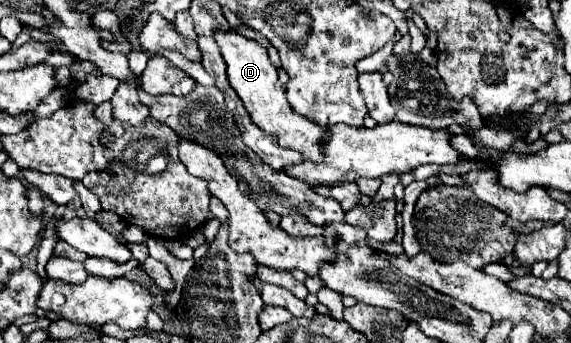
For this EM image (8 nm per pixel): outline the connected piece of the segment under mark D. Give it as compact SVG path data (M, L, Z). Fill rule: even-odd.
M234 31L216 33L216 43L222 51L222 57L228 65L228 81L230 87L236 91L236 95L242 99L244 109L248 111L250 119L266 133L276 135L278 143L286 149L292 149L296 153L300 153L304 159L310 159L314 163L322 161L322 145L324 141L328 141L328 133L324 127L310 123L306 117L294 113L290 109L290 103L286 101L286 91L282 87L282 83L278 81L278 71L272 65L266 49L252 39L246 39Z

